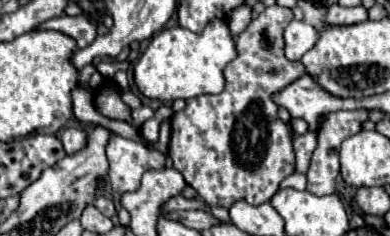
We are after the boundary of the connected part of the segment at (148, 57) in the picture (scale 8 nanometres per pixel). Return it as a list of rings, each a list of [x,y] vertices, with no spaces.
[[[213,19],[201,33],[193,33],[175,25],[153,35],[147,49],[135,63],[133,79],[145,97],[159,101],[193,99],[207,93],[221,93],[225,87],[223,67],[233,61],[233,57],[237,57],[237,51],[225,21]]]

